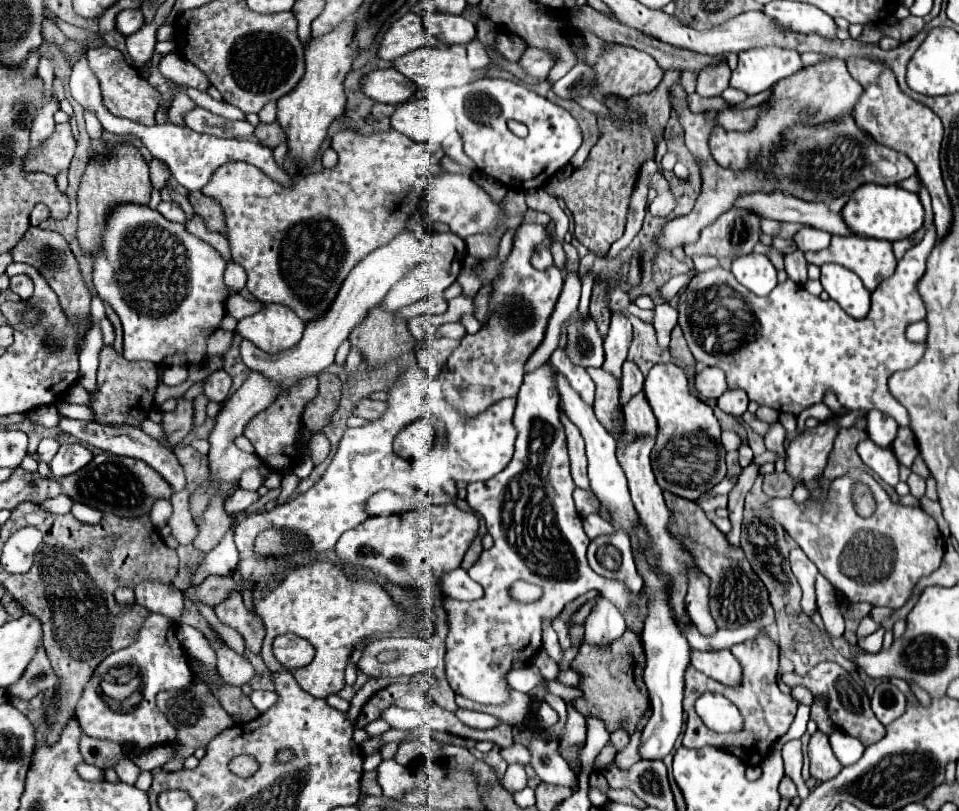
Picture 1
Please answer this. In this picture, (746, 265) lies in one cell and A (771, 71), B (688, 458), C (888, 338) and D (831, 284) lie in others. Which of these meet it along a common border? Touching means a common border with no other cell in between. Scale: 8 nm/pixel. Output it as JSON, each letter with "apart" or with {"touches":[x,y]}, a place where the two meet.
{"A":"apart","B":"apart","C":{"touches":[749,289]},"D":"apart"}

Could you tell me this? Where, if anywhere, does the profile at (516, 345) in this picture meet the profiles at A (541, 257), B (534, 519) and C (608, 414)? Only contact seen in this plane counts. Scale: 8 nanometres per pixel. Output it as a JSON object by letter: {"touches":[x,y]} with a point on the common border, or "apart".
{"A":{"touches":[533,265]},"B":{"touches":[520,384]},"C":"apart"}

